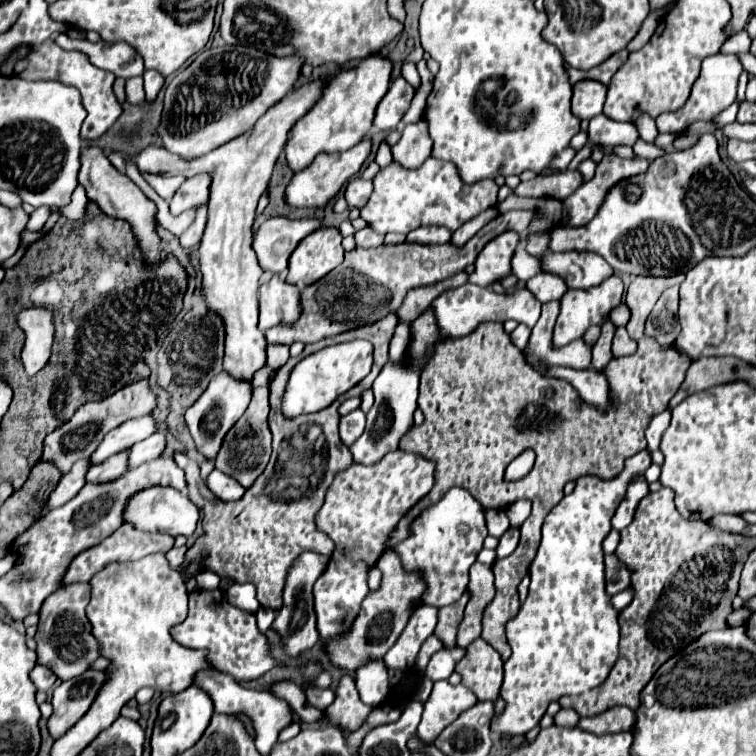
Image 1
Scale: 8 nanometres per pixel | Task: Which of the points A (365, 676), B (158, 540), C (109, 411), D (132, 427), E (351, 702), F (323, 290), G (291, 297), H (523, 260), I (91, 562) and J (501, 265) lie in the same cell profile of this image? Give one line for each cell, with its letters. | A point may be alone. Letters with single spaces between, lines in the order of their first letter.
A
B I
C
D
E
F
G
H
J

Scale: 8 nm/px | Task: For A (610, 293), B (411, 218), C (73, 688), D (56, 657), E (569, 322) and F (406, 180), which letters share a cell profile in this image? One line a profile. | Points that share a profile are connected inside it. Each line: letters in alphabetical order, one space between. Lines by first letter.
A E
B F
C
D

